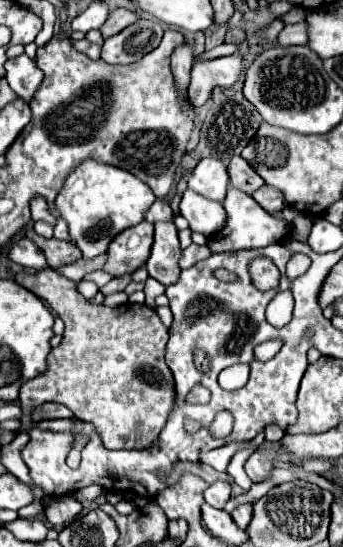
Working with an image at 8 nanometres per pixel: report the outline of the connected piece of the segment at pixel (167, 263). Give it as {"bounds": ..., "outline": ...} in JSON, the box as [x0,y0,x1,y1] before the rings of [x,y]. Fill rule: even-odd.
{"bounds":[147,222,181,286],"outline":[[[157,222],[155,224],[155,244],[147,260],[149,276],[159,280],[165,286],[175,284],[181,274],[179,258],[181,258],[181,246],[179,246],[175,224]]]}

